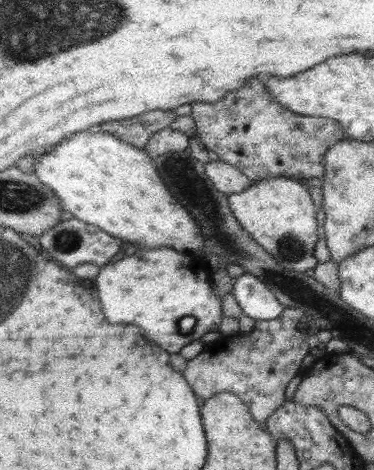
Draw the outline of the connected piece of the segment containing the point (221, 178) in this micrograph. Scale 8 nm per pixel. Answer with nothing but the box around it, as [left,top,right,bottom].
[205,161,252,194]

